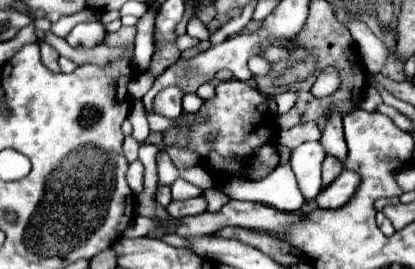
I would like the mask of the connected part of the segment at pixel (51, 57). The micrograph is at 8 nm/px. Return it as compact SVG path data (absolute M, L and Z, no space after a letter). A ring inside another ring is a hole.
M41 41L39 45L41 45L41 59L43 59L43 65L45 65L47 69L51 69L51 71L59 71L59 65L57 65L59 53L57 53L51 45L47 45L45 41Z

